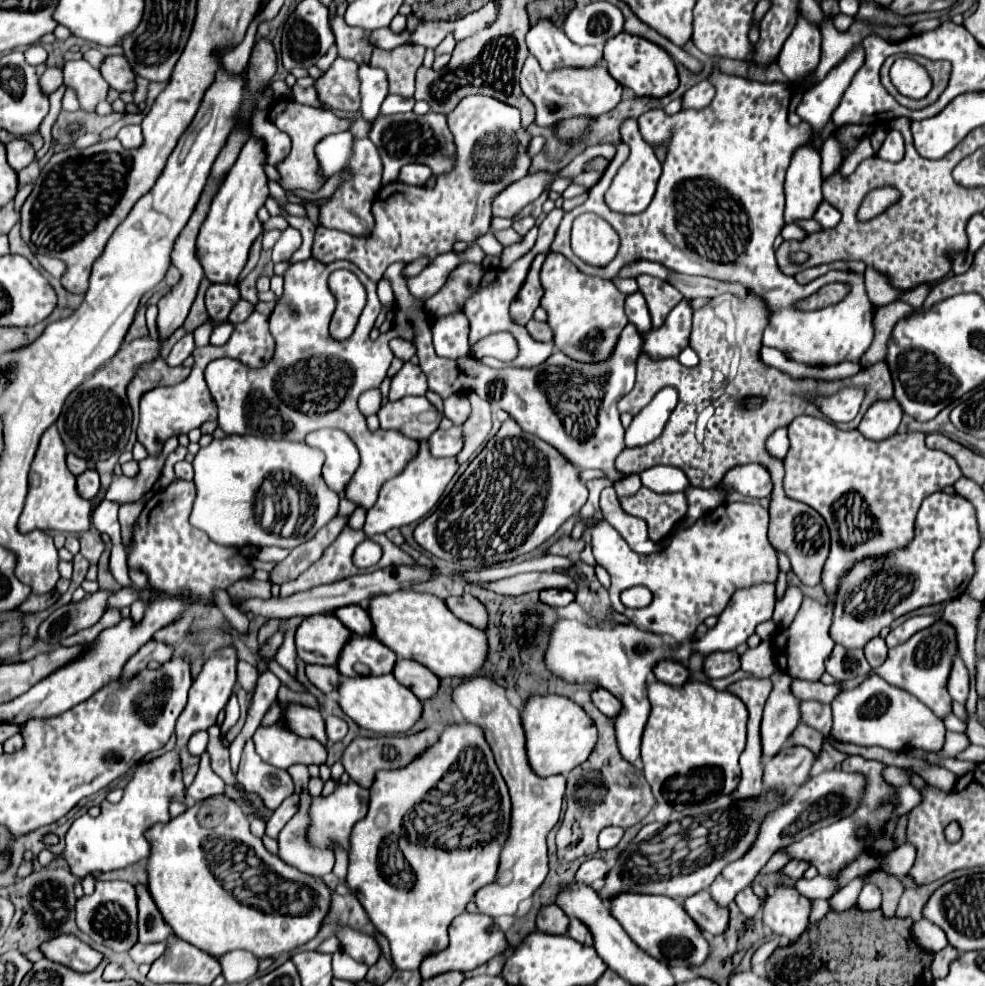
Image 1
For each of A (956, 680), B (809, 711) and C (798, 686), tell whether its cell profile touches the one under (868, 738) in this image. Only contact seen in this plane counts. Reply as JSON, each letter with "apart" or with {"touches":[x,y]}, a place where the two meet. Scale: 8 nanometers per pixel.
{"A":"apart","B":{"touches":[831,719]},"C":{"touches":[835,697]}}

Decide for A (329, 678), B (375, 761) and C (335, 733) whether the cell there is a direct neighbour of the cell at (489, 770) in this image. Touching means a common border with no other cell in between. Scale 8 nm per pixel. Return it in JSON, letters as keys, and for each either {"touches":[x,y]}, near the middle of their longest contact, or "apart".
{"A":"apart","B":{"touches":[404,765]},"C":"apart"}

